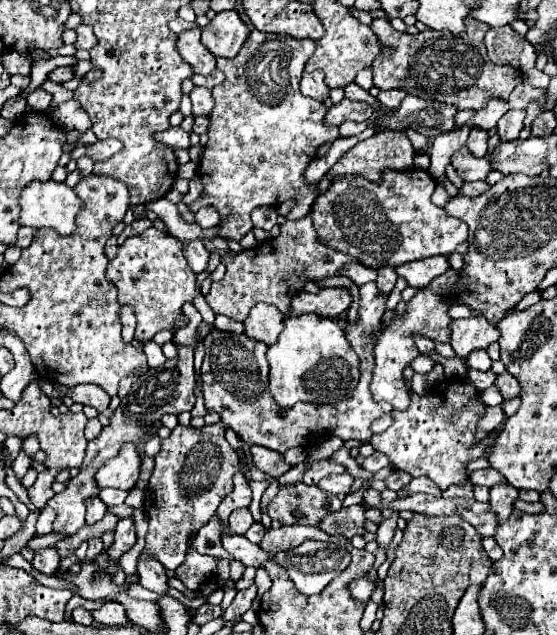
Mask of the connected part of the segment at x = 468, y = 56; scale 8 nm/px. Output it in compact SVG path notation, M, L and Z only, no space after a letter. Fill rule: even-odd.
M374 18L370 24L378 40L384 46L392 48L390 56L378 54L378 58L374 58L372 62L374 86L378 90L398 88L408 94L420 96L424 100L454 104L458 106L458 110L464 108L478 110L486 106L486 100L492 96L508 100L510 92L522 82L522 74L516 68L496 66L486 56L482 40L488 30L488 24L466 18L466 32L462 32L462 36L454 36L450 32L434 32L434 30L424 30L416 36L410 36L406 32L400 34L388 26L390 24L382 18Z

